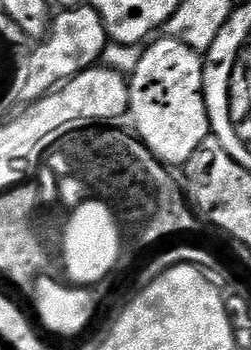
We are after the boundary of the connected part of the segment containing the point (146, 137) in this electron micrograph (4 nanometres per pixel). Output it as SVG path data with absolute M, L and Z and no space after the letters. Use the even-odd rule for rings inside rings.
M155 38L143 50L140 65L136 65L134 74L129 76L128 119L134 122L137 138L159 161L167 168L182 169L188 157L192 157L192 153L196 153L203 141L212 135L202 76L204 59L199 52L188 49L188 45L180 41L161 38Z

